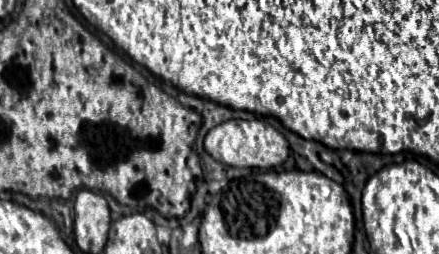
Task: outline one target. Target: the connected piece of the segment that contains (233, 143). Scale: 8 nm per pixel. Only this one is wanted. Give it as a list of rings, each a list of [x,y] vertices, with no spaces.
[[[231,119],[231,121],[225,121],[217,127],[213,127],[205,135],[205,151],[223,165],[271,169],[271,167],[280,166],[287,159],[289,143],[273,125],[269,125],[261,119],[253,119],[253,121]]]

